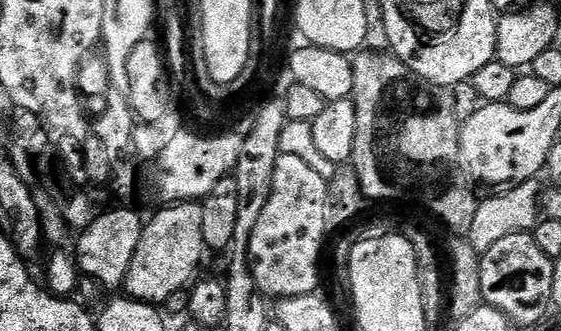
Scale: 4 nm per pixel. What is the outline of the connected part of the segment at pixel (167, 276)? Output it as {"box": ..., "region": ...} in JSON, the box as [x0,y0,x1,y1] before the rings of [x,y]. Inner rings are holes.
{"box":[123,202,207,305],"region":[[[200,202],[175,203],[160,208],[153,220],[144,224],[141,240],[131,257],[127,277],[123,284],[124,294],[139,303],[162,305],[172,295],[186,290],[198,274],[201,254],[207,248],[203,241],[203,213]]]}

